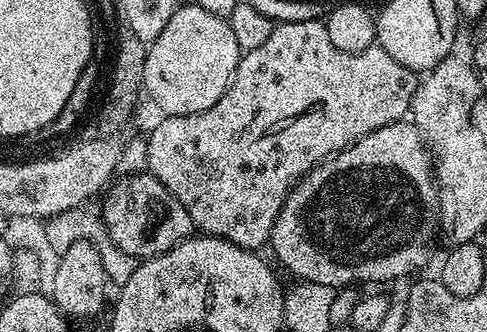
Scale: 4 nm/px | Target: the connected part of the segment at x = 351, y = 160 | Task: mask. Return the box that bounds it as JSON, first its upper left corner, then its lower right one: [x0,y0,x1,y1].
[270,119,438,289]

